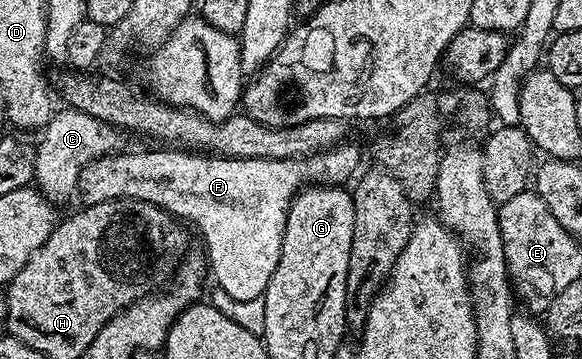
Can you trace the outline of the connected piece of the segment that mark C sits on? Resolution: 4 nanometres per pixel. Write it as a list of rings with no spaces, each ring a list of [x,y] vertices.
[[[67,106],[53,111],[50,122],[42,130],[44,136],[38,140],[36,147],[36,174],[35,183],[39,191],[43,192],[49,200],[61,202],[66,196],[77,191],[79,175],[92,160],[108,153],[121,153],[125,151],[125,133],[120,128],[106,124],[103,120],[94,118],[77,108]]]

